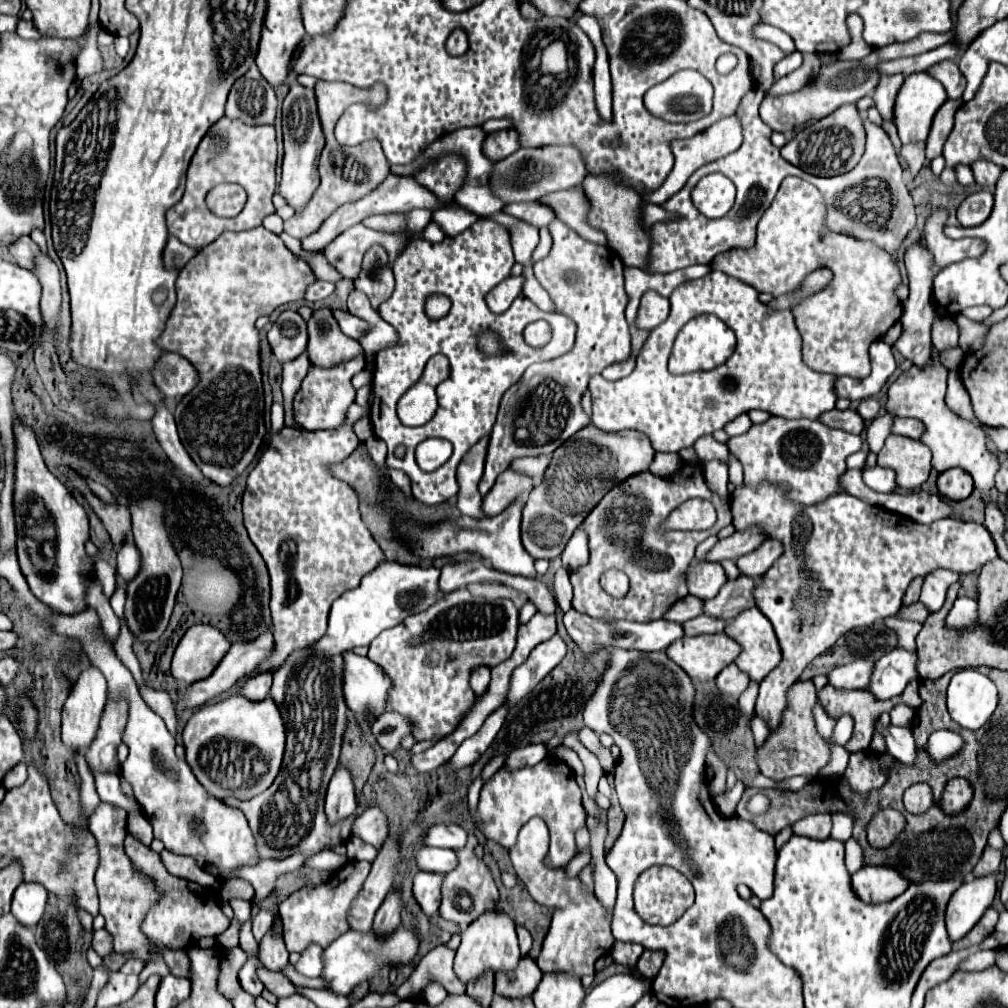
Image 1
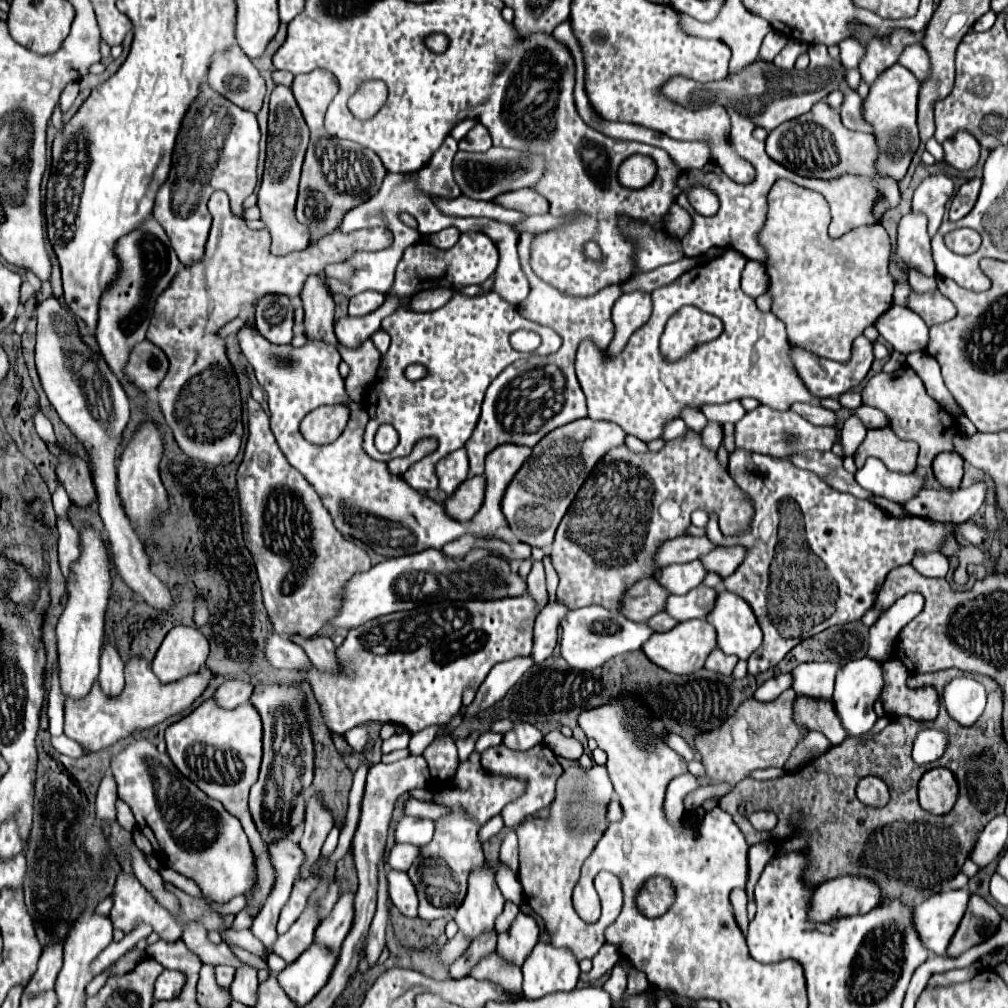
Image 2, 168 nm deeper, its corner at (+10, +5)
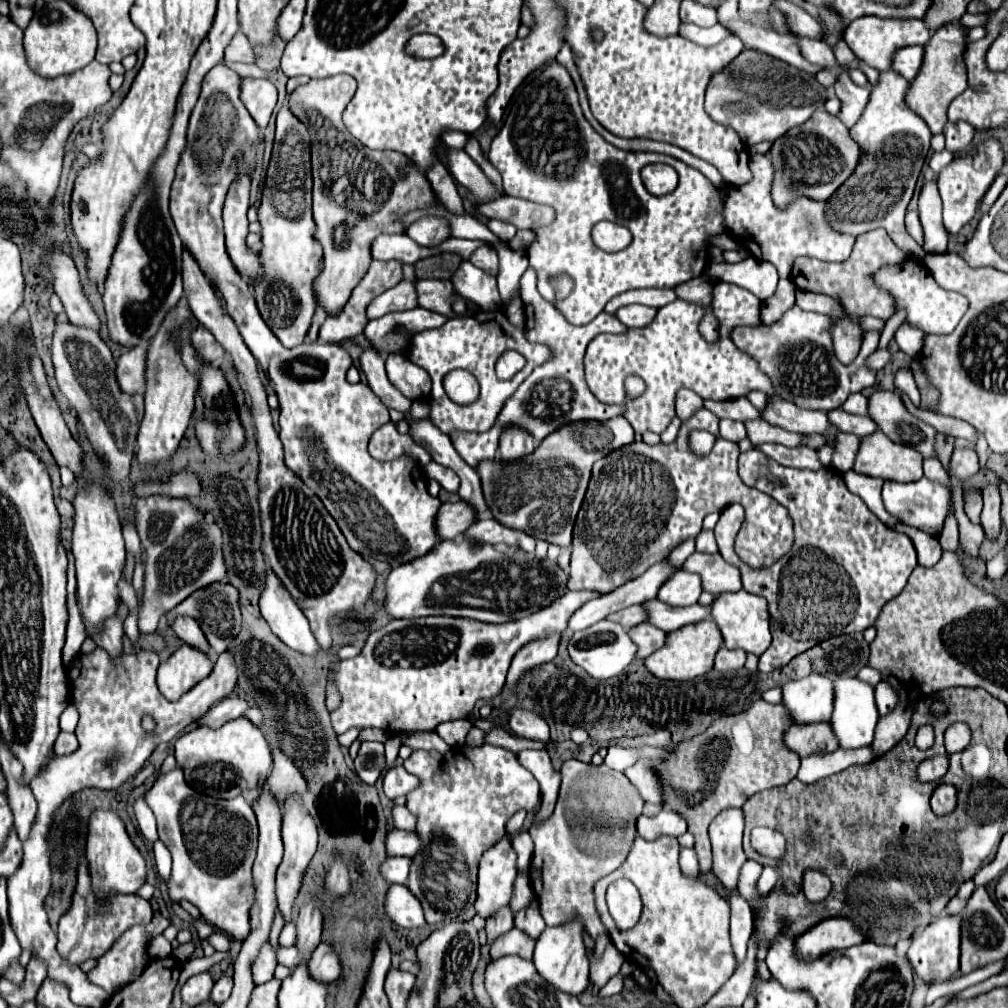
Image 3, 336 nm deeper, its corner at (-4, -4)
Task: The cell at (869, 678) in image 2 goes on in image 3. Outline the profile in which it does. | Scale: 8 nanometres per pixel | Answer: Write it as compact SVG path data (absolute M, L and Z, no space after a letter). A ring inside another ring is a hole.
M840 677L834 681L834 711L830 717L830 725L834 735L838 737L838 745L842 749L860 749L868 747L874 739L874 729L878 721L878 709L874 703L874 689L856 677Z

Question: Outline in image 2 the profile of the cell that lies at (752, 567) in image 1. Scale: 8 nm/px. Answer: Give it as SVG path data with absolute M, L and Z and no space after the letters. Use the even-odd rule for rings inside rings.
M728 546L708 552L706 556L702 556L702 562L706 564L708 572L718 572L722 578L726 578L744 562L744 558L746 558L744 546Z

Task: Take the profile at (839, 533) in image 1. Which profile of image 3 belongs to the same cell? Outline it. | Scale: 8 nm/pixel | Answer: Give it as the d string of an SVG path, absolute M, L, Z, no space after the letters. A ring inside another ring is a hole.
M758 449L740 453L738 473L742 481L784 505L794 519L794 545L786 557L766 569L746 567L734 553L734 537L742 525L742 507L728 505L714 527L720 555L742 573L744 589L762 595L770 605L772 645L760 655L758 669L770 673L792 657L842 633L864 631L874 625L882 607L906 585L918 565L910 537L892 533L866 505L850 493L842 473L834 467L818 471L784 467Z

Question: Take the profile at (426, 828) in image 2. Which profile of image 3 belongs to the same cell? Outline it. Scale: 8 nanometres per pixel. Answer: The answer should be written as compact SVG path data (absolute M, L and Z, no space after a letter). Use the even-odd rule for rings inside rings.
M388 829L386 833L386 855L402 855L402 857L412 857L416 849L420 849L422 841L414 835L414 831L400 831L400 829Z

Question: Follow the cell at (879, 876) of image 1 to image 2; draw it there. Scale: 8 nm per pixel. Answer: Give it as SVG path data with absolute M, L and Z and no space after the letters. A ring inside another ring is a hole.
M838 876L820 884L814 892L810 918L834 920L834 916L852 916L878 906L882 890L864 876Z

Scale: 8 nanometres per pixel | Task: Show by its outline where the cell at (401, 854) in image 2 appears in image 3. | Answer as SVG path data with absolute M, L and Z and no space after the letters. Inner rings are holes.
M386 857L384 863L380 865L380 875L388 883L406 885L408 871L410 871L410 859L408 857Z

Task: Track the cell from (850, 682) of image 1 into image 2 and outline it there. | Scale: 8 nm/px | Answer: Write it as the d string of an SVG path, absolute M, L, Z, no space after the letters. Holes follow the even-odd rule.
M808 662L800 664L792 670L794 684L792 688L796 694L812 696L812 698L832 698L836 674L842 668L842 664L836 662Z

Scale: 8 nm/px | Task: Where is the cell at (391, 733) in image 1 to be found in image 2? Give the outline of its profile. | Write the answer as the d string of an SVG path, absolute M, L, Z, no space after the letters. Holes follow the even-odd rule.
M370 722L370 724L362 724L362 726L356 726L352 730L348 730L344 734L346 742L352 746L354 752L364 752L366 748L372 746L372 742L380 736L380 722Z

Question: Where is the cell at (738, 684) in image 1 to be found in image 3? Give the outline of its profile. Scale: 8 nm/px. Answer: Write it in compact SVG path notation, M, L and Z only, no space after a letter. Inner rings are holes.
M720 647L720 651L716 653L714 669L740 669L744 667L744 661L746 661L746 653L742 649Z

